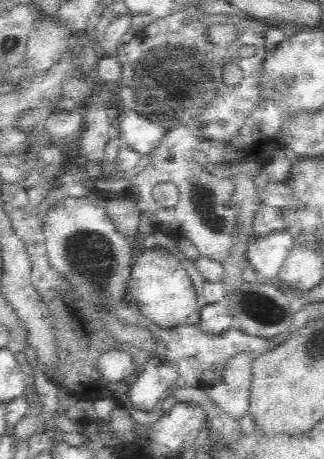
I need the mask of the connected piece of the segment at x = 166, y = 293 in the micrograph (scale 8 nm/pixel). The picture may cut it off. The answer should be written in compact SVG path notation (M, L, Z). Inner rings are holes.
M157 247L144 248L133 264L127 281L127 298L133 300L141 314L153 324L167 329L185 324L187 317L199 308L196 289L177 256Z

